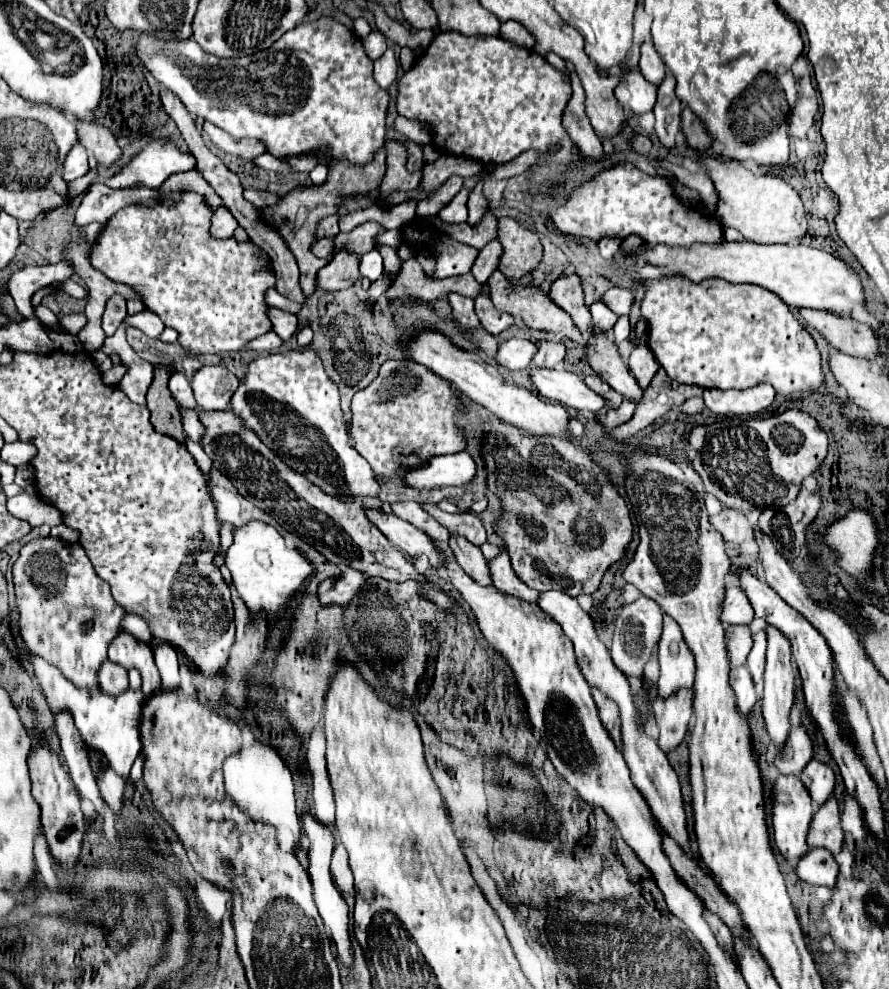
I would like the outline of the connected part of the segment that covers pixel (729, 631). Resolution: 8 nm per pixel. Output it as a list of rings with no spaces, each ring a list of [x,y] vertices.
[[[726,624],[726,644],[730,648],[730,666],[738,668],[738,666],[746,664],[746,658],[754,644],[750,626]]]

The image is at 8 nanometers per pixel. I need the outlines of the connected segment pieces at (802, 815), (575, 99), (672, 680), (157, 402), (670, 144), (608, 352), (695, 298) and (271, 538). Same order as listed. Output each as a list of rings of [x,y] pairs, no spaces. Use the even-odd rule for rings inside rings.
[[[776,776],[774,780],[774,808],[772,808],[772,836],[776,840],[776,848],[788,862],[798,862],[808,852],[806,836],[810,832],[810,822],[814,818],[812,798],[798,776]],[[776,814],[776,822],[774,822]]]
[[[566,62],[570,71],[570,79],[572,86],[572,97],[566,110],[564,110],[564,116],[562,116],[562,124],[570,136],[570,140],[586,154],[586,156],[602,156],[604,150],[602,150],[602,144],[598,140],[598,136],[594,134],[594,128],[590,126],[590,120],[586,118],[585,111],[585,92],[580,84],[580,80],[577,77],[574,67],[570,62]]]
[[[664,616],[664,632],[658,644],[658,658],[660,658],[660,678],[658,678],[658,694],[670,696],[676,694],[680,688],[692,688],[694,684],[694,656],[686,646],[682,632],[674,618]]]
[[[156,366],[156,374],[150,386],[148,394],[148,410],[150,410],[150,422],[156,432],[166,434],[174,438],[176,442],[184,444],[184,430],[180,422],[180,410],[172,396],[172,392],[166,386],[168,368]]]
[[[670,74],[664,78],[662,86],[658,86],[658,102],[654,106],[656,116],[656,136],[664,148],[674,148],[674,138],[680,130],[680,112],[682,106],[674,94],[674,78]]]
[[[594,330],[592,336],[588,336],[588,354],[586,354],[590,366],[594,372],[608,382],[616,392],[620,392],[630,402],[640,404],[644,398],[644,390],[640,388],[634,374],[628,370],[626,360],[620,356],[618,346],[610,340],[606,332]]]
[[[682,274],[644,280],[642,314],[648,320],[648,346],[670,378],[700,388],[752,388],[772,384],[778,394],[824,392],[822,356],[812,334],[794,318],[788,304],[770,290],[754,284],[730,284],[722,278],[692,282]]]
[[[250,520],[234,530],[232,546],[226,552],[226,568],[230,570],[236,592],[244,600],[250,614],[264,616],[268,624],[284,618],[290,600],[314,574],[314,568],[306,556],[296,548],[288,548],[280,532],[262,520]]]

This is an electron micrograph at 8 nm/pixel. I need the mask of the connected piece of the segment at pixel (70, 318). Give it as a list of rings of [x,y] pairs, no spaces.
[[[70,314],[62,317],[59,316],[59,326],[57,327],[51,327],[47,324],[43,324],[42,327],[46,332],[53,330],[60,333],[77,335],[82,330],[84,324],[86,324],[86,316],[84,314]]]

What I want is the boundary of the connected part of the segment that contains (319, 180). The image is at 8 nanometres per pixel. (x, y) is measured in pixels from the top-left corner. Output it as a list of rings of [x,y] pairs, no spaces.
[[[316,164],[316,168],[310,172],[310,178],[312,178],[314,186],[322,186],[328,180],[328,166]]]

